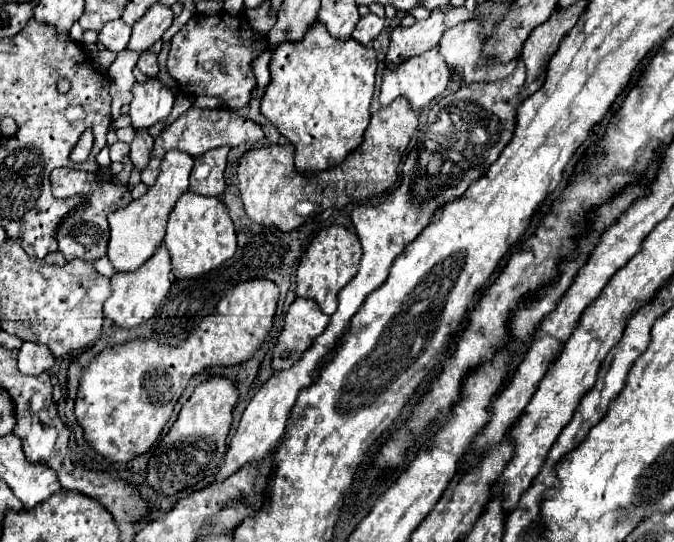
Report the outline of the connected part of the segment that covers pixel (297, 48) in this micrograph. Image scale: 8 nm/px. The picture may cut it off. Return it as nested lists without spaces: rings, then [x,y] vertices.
[[[315,21],[301,41],[285,41],[271,53],[271,83],[261,99],[261,113],[295,145],[297,171],[329,169],[359,147],[371,119],[369,105],[375,89],[375,71],[377,55],[373,47],[365,47],[355,39],[335,41],[321,21]]]

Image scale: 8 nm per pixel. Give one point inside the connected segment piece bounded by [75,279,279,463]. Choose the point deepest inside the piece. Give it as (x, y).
(126, 394)

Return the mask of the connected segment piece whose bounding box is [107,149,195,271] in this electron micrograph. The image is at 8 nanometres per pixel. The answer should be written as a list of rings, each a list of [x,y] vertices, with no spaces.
[[[171,149],[163,161],[157,181],[147,189],[145,195],[131,201],[127,207],[117,209],[109,213],[109,225],[111,225],[111,239],[109,239],[109,251],[107,257],[113,263],[115,271],[133,271],[139,269],[163,243],[165,237],[165,225],[167,217],[177,203],[177,199],[187,191],[189,187],[189,173],[193,169],[193,157],[189,153],[183,153],[179,149]]]

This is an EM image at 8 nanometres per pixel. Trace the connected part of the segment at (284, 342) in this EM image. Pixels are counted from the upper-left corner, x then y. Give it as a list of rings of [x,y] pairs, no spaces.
[[[295,299],[285,313],[285,325],[273,349],[271,367],[281,371],[295,365],[327,325],[329,315],[325,315],[313,299]]]

